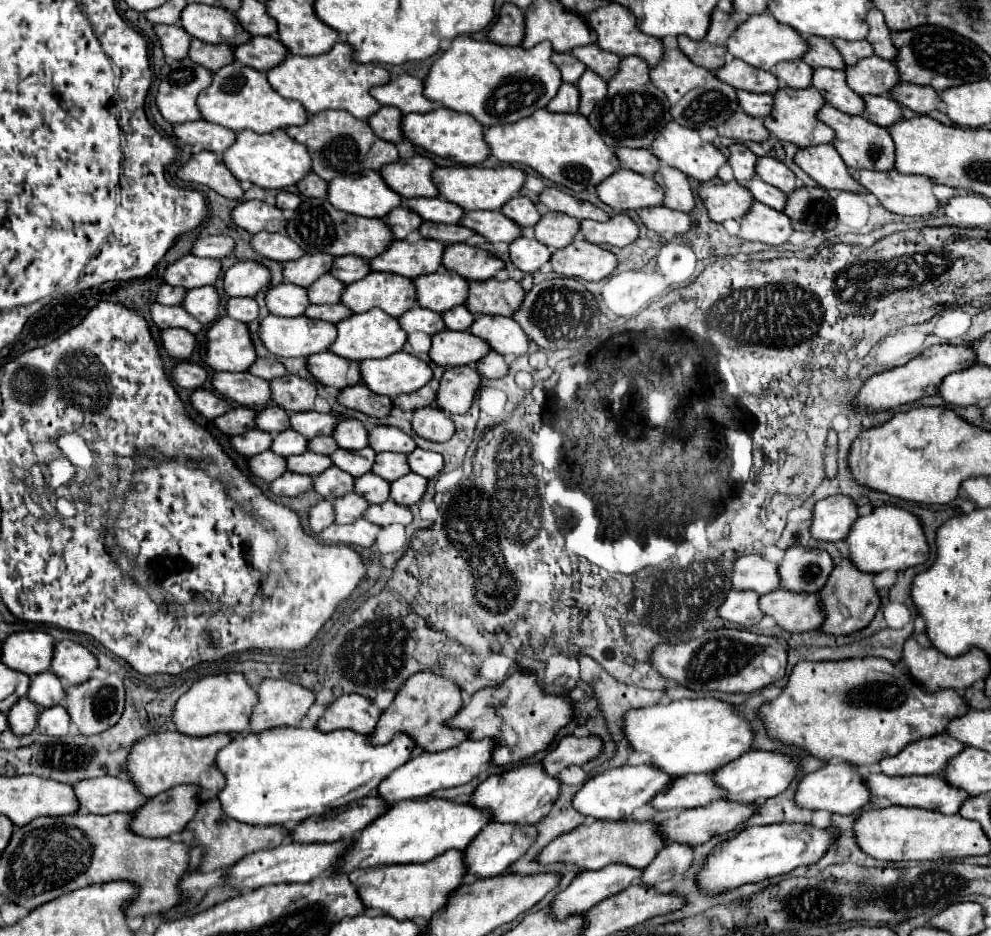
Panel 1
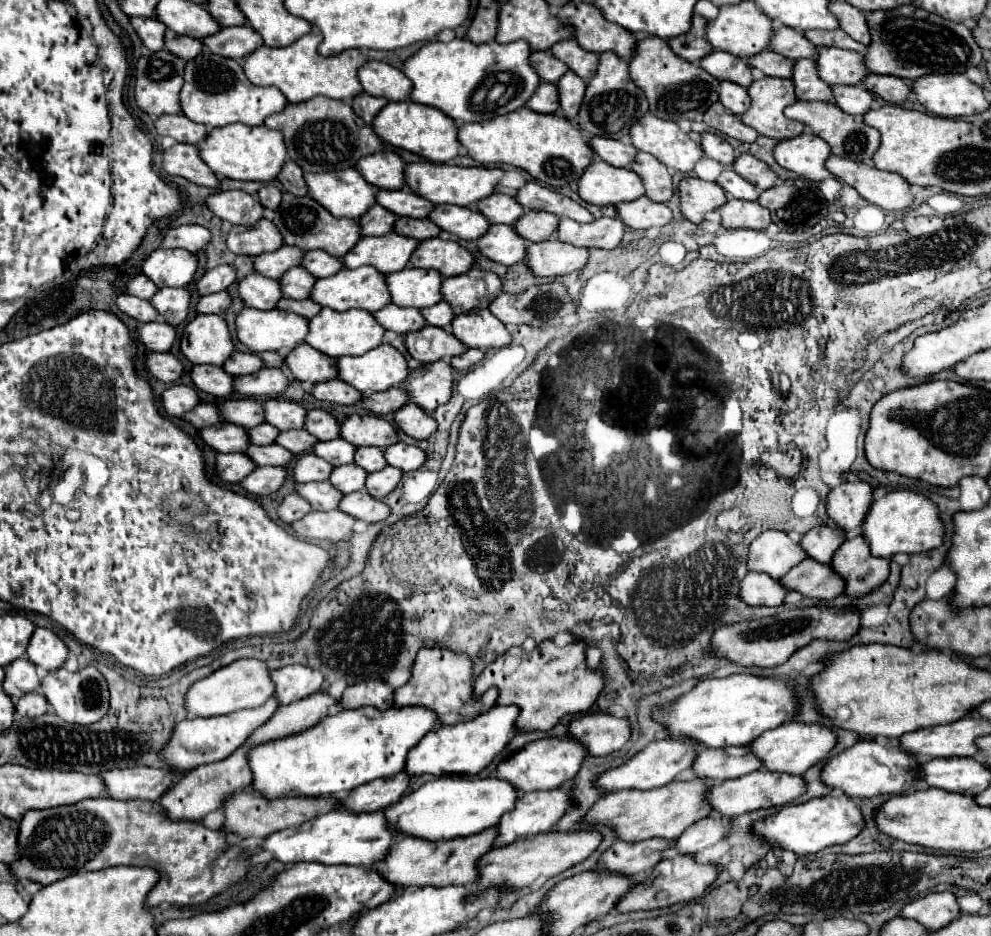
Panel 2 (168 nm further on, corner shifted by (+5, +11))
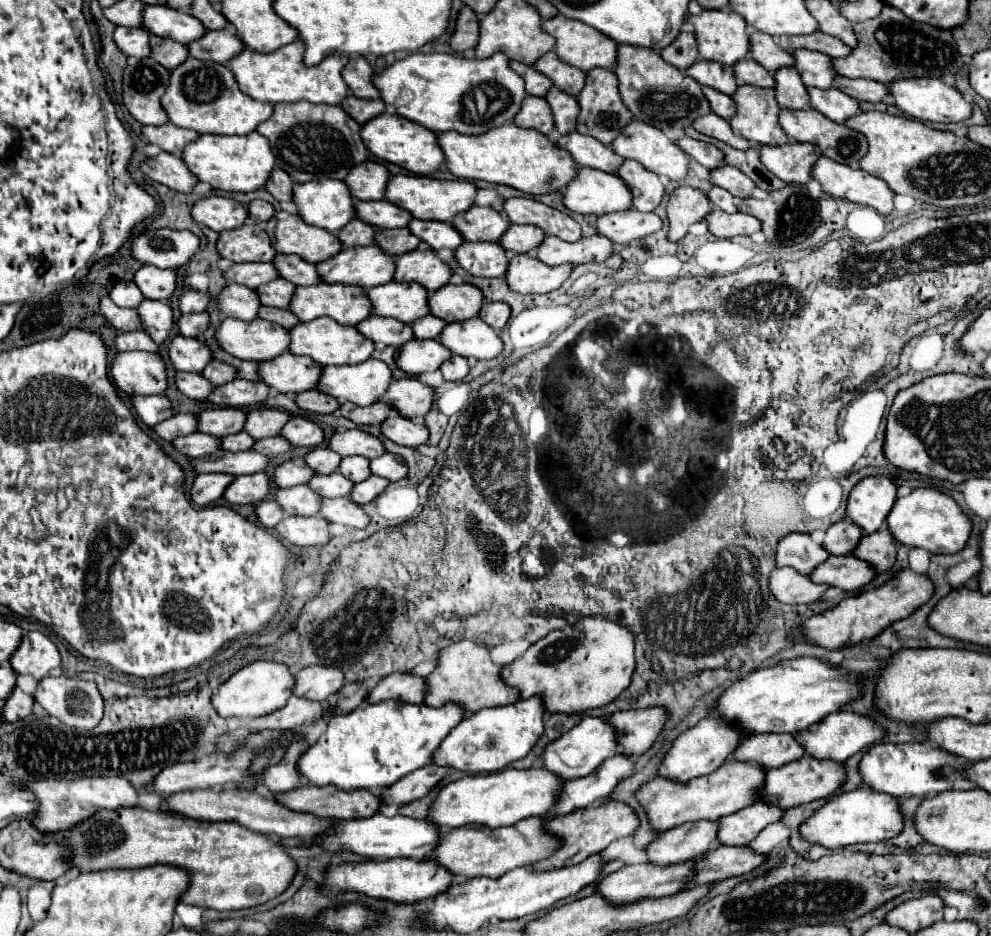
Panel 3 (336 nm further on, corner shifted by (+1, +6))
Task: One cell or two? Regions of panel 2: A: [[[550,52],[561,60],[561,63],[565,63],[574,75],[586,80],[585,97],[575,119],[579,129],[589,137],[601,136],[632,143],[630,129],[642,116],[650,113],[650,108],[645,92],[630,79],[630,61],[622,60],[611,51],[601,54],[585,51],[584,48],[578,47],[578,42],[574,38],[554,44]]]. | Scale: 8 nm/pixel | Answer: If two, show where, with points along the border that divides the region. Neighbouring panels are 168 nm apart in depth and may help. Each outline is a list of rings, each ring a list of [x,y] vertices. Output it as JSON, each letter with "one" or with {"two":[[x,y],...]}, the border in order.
{"A":{"two":[[599,54],[596,71],[588,83]]}}

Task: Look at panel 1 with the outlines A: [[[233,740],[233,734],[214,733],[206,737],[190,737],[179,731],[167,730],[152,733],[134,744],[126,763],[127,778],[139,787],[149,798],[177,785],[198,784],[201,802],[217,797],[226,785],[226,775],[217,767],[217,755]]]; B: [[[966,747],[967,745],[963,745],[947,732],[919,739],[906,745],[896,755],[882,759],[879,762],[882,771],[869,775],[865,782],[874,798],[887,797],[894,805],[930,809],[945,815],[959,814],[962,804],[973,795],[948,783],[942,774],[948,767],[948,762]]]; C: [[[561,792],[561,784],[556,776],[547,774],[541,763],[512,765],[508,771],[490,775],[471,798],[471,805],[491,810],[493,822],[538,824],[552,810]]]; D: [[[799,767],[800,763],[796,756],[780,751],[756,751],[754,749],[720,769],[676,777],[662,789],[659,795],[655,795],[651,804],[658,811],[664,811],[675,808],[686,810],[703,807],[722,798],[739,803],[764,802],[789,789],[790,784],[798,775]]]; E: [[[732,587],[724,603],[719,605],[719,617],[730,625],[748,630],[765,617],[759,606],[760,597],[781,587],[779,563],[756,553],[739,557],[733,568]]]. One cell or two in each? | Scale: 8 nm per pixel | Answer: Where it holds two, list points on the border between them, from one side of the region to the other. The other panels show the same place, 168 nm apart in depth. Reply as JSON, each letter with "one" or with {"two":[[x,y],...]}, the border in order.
{"A":"one","B":{"two":[[881,773],[889,775],[939,773],[941,775]]},"C":"one","D":{"two":[[716,770],[714,780],[726,792],[725,797]]},"E":{"two":[[732,588],[751,589],[761,595]]}}

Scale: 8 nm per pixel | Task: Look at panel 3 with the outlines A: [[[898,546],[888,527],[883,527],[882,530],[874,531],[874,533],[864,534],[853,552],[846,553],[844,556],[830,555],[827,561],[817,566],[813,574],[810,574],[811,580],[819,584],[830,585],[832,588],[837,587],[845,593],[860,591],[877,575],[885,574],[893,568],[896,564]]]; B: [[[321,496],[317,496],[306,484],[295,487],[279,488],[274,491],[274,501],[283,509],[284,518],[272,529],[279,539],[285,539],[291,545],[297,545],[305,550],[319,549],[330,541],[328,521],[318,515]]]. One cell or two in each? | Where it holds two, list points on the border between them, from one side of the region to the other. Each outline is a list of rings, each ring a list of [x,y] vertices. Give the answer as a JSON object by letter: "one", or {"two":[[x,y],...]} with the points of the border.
{"A":{"two":[[852,553],[864,560],[877,574]]},"B":{"two":[[317,514],[310,516],[284,516]]}}

